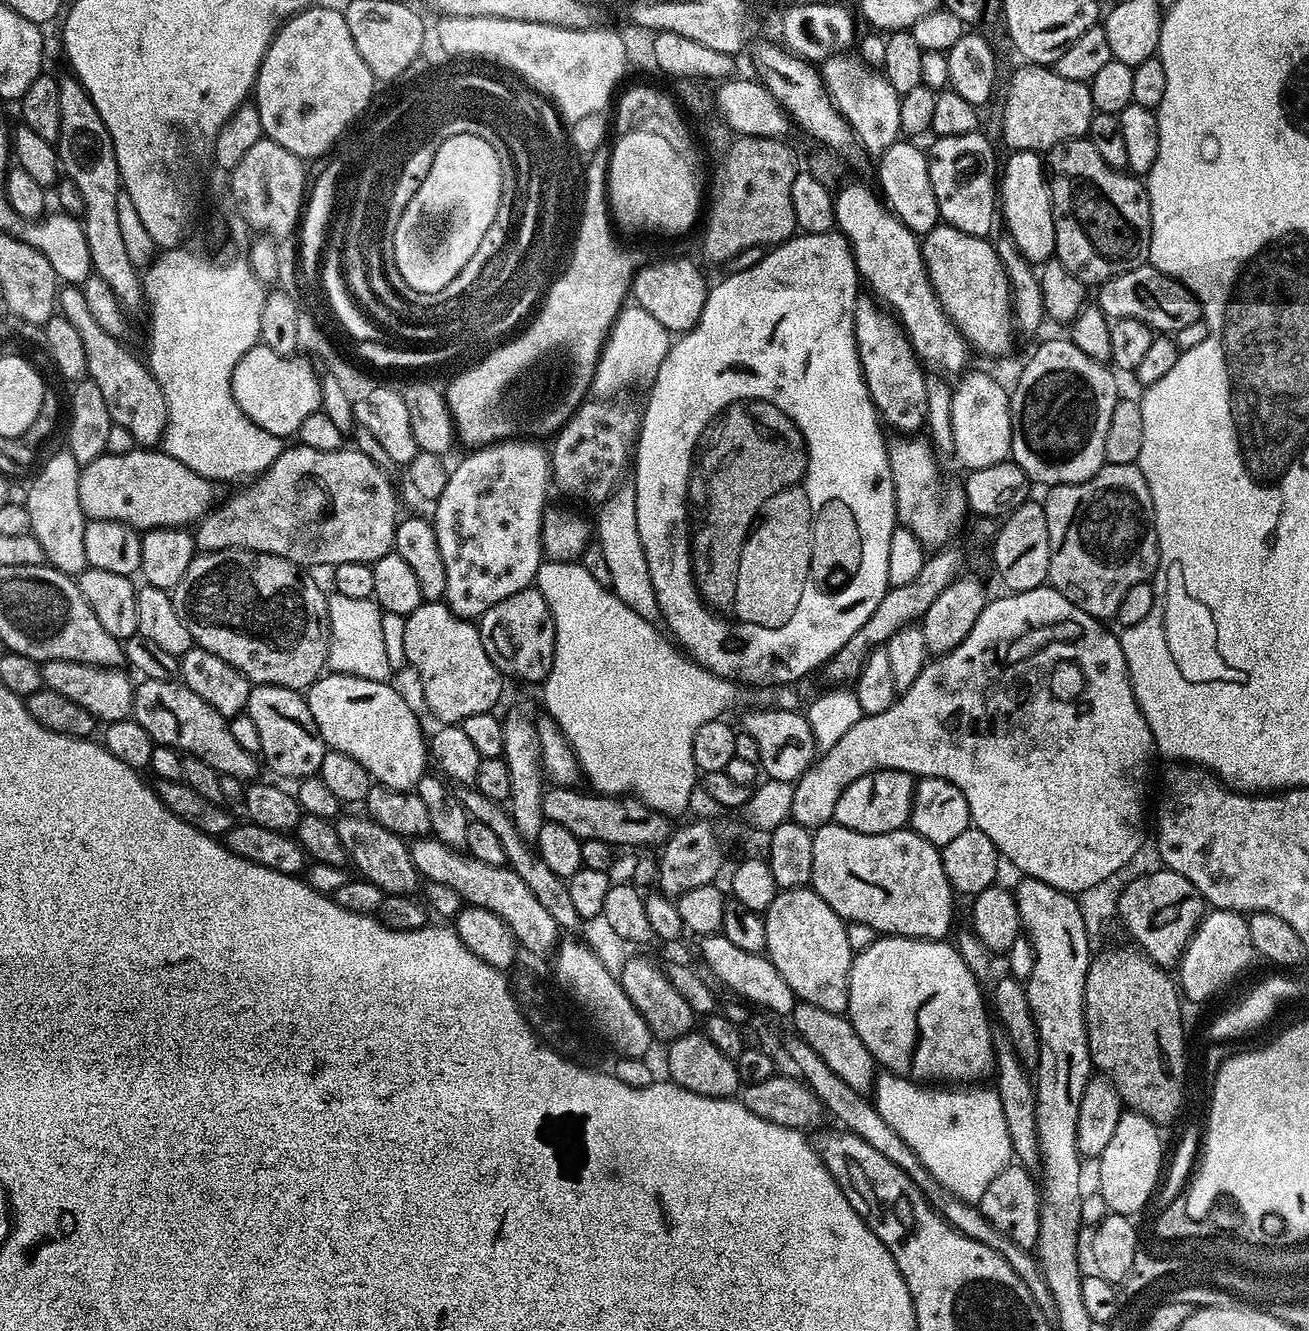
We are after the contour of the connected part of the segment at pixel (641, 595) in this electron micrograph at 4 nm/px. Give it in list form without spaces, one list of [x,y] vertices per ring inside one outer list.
[[[616,491],[608,501],[599,505],[600,521],[596,520],[594,524],[598,540],[600,536],[598,549],[611,573],[611,591],[626,606],[630,606],[634,614],[656,622],[661,619],[660,603],[654,594],[654,582],[650,582],[650,566],[646,566],[646,554],[642,550],[642,538],[638,534],[637,493],[624,491]]]

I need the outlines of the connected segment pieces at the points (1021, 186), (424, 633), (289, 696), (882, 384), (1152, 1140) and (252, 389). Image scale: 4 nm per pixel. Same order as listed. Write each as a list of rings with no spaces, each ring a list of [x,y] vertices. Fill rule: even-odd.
[[[1013,151],[1011,155],[998,180],[998,208],[1002,213],[1002,224],[1004,220],[1008,227],[1007,235],[1021,256],[1033,266],[1043,266],[1057,255],[1056,223],[1052,213],[1054,197],[1046,175],[1046,164],[1038,152]]]
[[[424,602],[407,617],[406,624],[408,626],[405,625],[402,630],[405,634],[405,658],[421,678],[426,709],[430,714],[432,712],[434,719],[440,720],[436,722],[444,726],[460,726],[474,716],[481,716],[482,713],[495,709],[495,704],[504,692],[505,681],[489,658],[481,633],[476,633],[473,623],[456,617],[447,603]]]
[[[253,687],[246,716],[252,719],[252,724],[256,727],[256,740],[260,743],[258,752],[267,767],[269,764],[278,775],[289,776],[293,782],[315,777],[319,773],[326,745],[317,733],[316,723],[301,693],[289,688]]]
[[[859,301],[856,307],[856,350],[860,358],[861,372],[867,382],[868,392],[877,411],[902,434],[914,434],[927,421],[928,400],[930,389],[926,383],[927,375],[914,353],[911,341],[900,338],[901,325],[896,321],[889,322],[884,315],[879,314],[876,307],[870,303]]]
[[[1131,1110],[1121,1111],[1120,1121],[1114,1129],[1114,1138],[1110,1138],[1106,1150],[1102,1150],[1098,1158],[1101,1172],[1099,1192],[1105,1199],[1109,1213],[1132,1218],[1135,1217],[1135,1212],[1140,1212],[1147,1206],[1148,1199],[1153,1199],[1166,1164],[1160,1132],[1161,1129],[1142,1114]]]
[[[263,346],[251,348],[234,366],[232,393],[234,402],[262,430],[281,438],[295,437],[302,422],[310,414],[321,411],[320,380],[316,372],[304,360],[295,355],[279,356],[274,350]]]

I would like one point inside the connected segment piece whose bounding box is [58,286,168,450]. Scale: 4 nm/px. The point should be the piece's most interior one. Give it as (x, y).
(135, 402)

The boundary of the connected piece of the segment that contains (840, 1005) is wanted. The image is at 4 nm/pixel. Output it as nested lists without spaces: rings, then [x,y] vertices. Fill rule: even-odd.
[[[804,888],[781,891],[767,913],[764,928],[768,944],[766,952],[775,975],[790,986],[797,1001],[830,1012],[847,1013],[854,951],[844,929],[847,928],[845,921],[824,901],[824,897]]]

